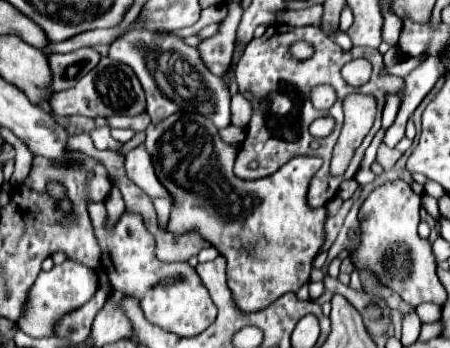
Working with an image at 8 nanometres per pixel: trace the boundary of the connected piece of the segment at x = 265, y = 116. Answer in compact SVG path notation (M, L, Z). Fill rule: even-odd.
M273 23L267 27L265 35L259 37L259 39L253 39L243 57L239 59L239 63L235 65L235 81L237 81L237 87L239 87L239 93L253 105L253 115L251 115L251 121L249 121L249 127L245 131L245 141L241 143L241 149L239 149L239 155L237 155L237 161L235 161L235 175L241 177L241 179L259 179L259 177L267 177L271 173L275 173L281 165L285 165L289 159L293 157L299 157L299 155L313 155L313 149L309 147L309 143L313 141L313 137L309 135L309 125L317 119L317 117L323 117L323 115L329 115L335 119L335 129L331 131L331 135L319 139L319 149L317 149L317 157L323 159L323 167L313 175L311 179L311 185L309 185L309 195L307 195L307 201L309 201L309 207L323 207L327 201L331 201L335 197L335 189L337 187L331 187L329 185L329 179L331 179L331 173L329 173L329 161L331 161L331 151L333 151L333 145L339 137L339 131L341 131L341 121L343 121L343 111L341 111L341 103L343 99L349 95L349 93L363 93L363 95L375 95L375 101L377 101L377 119L375 119L375 125L373 129L369 131L367 137L363 140L359 146L359 153L355 153L355 157L351 159L351 165L345 173L345 179L353 179L361 161L363 161L363 155L365 155L365 149L371 144L371 139L375 137L375 133L379 131L381 127L381 109L383 109L383 103L385 103L385 93L391 91L391 93L399 93L401 87L403 87L403 79L401 77L393 77L393 75L387 75L383 77L381 75L381 65L383 65L383 55L377 51L377 49L369 49L369 47L353 47L351 51L343 51L337 43L333 43L319 27L313 27L313 25L307 25L307 27L291 27L291 25L283 25L283 23ZM297 39L305 39L309 43L315 45L315 55L307 61L297 61L291 57L289 53L289 45ZM355 57L365 57L371 65L373 65L373 75L369 79L369 83L361 85L361 87L351 87L343 81L341 77L341 67L355 59ZM315 85L331 85L335 87L337 91L337 103L329 109L329 111L317 111L313 109L311 105L311 99L309 99L309 93ZM249 161L259 161L259 169L249 169Z

